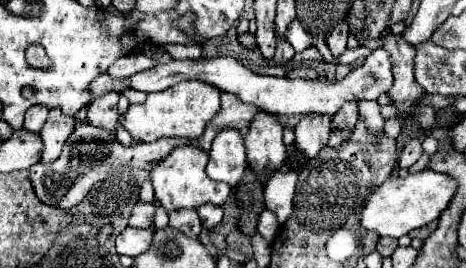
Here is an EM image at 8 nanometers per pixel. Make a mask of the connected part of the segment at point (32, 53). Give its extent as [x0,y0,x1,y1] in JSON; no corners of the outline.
[25,45,49,67]

